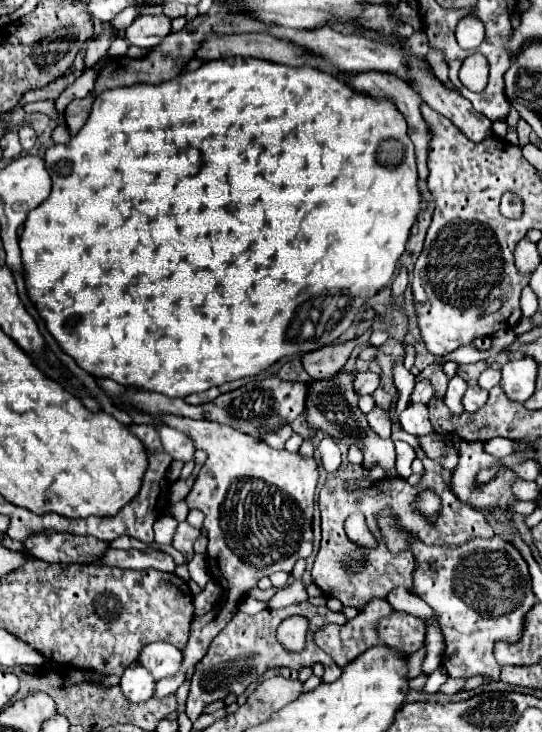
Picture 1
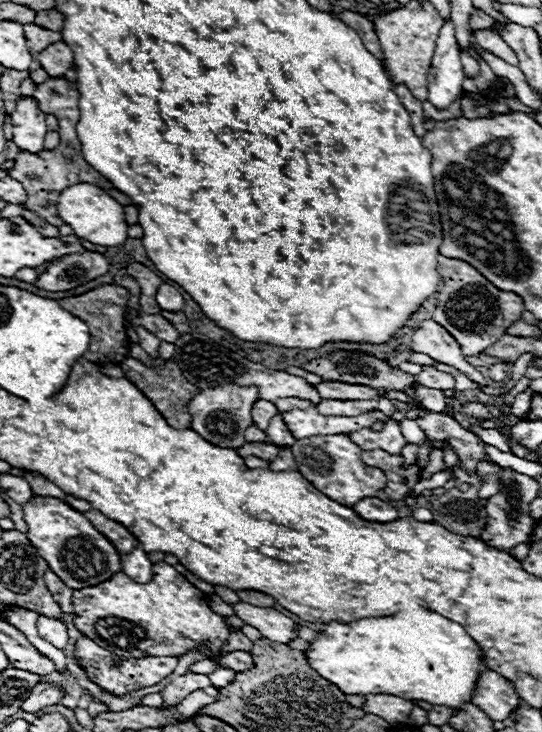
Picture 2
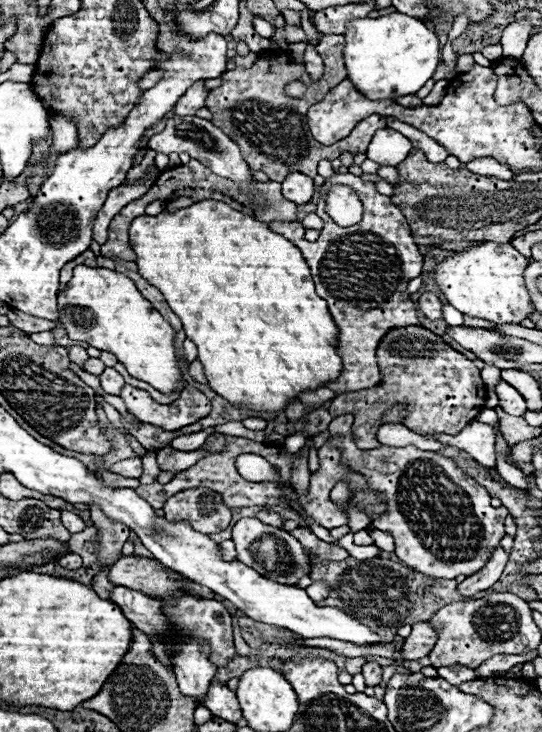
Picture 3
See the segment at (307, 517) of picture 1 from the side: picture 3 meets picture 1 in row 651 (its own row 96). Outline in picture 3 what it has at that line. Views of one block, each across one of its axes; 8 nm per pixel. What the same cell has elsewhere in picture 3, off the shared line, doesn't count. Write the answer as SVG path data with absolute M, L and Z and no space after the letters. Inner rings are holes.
M204 80L194 82L194 84L186 90L186 94L178 100L178 104L176 104L176 114L196 114L200 108L204 108L206 96L208 96L208 90L206 90L206 86L204 86Z

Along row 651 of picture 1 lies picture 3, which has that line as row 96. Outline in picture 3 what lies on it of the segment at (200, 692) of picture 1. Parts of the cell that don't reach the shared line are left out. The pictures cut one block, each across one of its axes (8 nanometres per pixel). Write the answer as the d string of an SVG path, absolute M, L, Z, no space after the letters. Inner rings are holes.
M324 36L316 48L324 60L324 74L320 80L310 80L304 64L296 62L288 52L262 52L252 68L234 68L224 72L222 86L210 90L206 98L206 108L212 112L212 122L220 126L234 142L238 142L252 170L266 172L274 182L282 182L292 172L302 172L310 178L316 178L320 160L334 160L342 152L366 152L372 134L386 128L386 118L372 114L361 120L344 140L332 146L324 146L312 138L306 124L308 106L324 98L332 86L346 78L346 66L342 60L344 36ZM294 78L302 78L308 84L306 94L298 100L284 96L284 84Z

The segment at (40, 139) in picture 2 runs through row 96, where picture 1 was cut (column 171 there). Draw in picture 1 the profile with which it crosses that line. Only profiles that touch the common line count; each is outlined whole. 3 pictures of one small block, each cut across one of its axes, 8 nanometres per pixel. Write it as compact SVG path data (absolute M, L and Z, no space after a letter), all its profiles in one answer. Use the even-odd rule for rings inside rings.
M164 14L158 16L138 16L130 28L126 28L126 40L128 44L140 46L140 48L154 48L160 44L164 36L172 32L170 18Z

